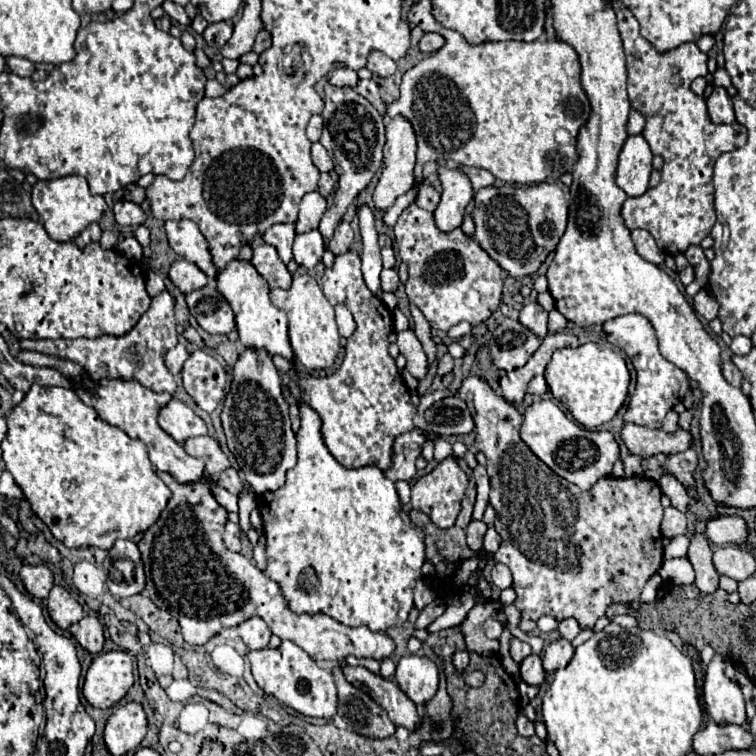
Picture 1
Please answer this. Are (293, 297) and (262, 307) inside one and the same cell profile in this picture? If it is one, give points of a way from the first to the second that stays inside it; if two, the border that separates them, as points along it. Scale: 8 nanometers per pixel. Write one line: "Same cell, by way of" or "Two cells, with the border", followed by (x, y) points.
Two cells, with the border (271, 289), (269, 295), (274, 306), (277, 306), (287, 314), (289, 339), (301, 368)

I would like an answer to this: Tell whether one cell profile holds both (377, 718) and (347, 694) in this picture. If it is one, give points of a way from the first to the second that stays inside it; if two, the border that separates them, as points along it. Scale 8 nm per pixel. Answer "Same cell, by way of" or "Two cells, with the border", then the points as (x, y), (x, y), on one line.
Same cell, by way of (362, 707)

